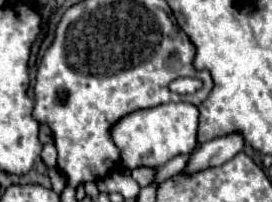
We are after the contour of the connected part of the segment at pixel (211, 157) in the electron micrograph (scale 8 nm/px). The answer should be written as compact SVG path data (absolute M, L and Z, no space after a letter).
M229 134L229 136L215 138L215 140L209 140L205 144L199 144L191 152L191 158L183 168L183 174L195 174L199 170L221 166L223 162L231 160L237 152L241 152L243 144L245 142L239 134Z

